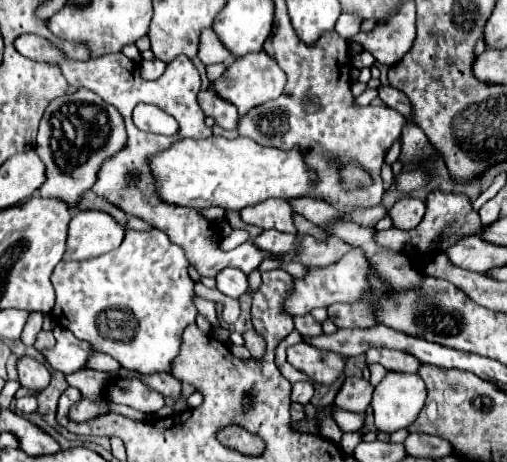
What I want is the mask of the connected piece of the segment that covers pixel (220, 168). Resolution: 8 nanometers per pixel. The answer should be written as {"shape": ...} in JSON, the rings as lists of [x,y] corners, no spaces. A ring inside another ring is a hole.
{"shape":[[[247,137],[179,139],[169,149],[149,157],[149,167],[155,191],[163,203],[193,209],[223,207],[225,211],[241,211],[269,197],[293,199],[309,195],[315,179],[315,173],[305,167],[297,149],[281,151],[263,147]]]}

